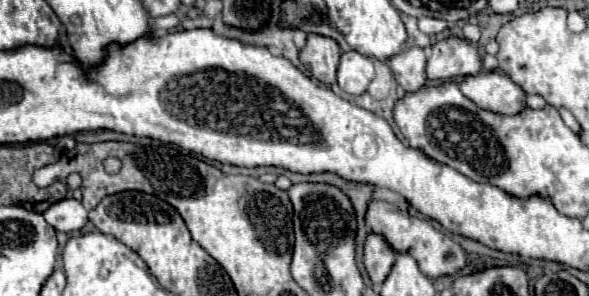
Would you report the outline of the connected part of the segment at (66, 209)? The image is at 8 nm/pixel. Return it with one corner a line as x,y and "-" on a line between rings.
61,199
53,203
43,213
43,217
57,231
71,233
71,231
79,231
87,223
87,209
77,199

